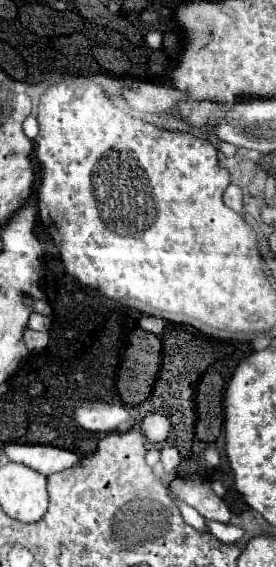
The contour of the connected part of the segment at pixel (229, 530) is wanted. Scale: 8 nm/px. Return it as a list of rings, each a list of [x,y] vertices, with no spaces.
[[[207,520],[207,530],[217,536],[221,542],[233,544],[239,542],[245,536],[245,530],[241,526],[233,526],[233,524],[219,524],[219,522],[211,522]]]

